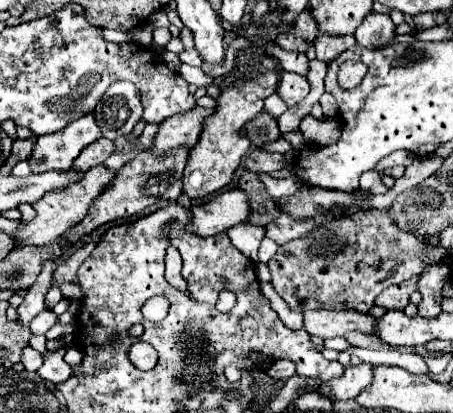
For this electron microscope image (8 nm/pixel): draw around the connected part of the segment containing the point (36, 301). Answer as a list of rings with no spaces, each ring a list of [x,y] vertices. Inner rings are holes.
[[[48,260],[42,264],[42,271],[37,277],[36,283],[26,291],[22,305],[18,307],[18,321],[22,325],[30,325],[30,321],[46,309],[44,305],[44,297],[48,293],[48,289],[52,286],[51,280],[53,273],[57,268],[56,260]]]

